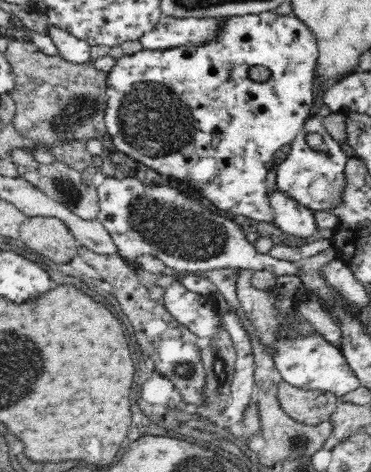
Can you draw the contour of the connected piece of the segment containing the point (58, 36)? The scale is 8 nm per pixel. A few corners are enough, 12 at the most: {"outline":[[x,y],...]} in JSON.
{"outline":[[50,22],[46,32],[61,58],[75,64],[90,60],[91,46]]}

